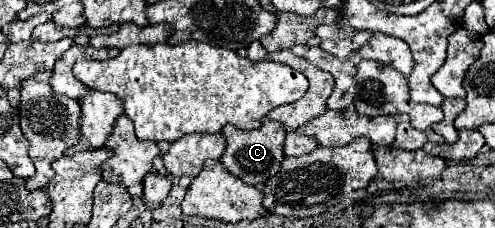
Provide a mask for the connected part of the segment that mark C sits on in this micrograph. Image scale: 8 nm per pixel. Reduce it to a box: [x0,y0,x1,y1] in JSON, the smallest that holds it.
[219,117,285,185]

